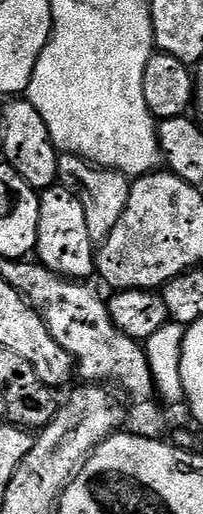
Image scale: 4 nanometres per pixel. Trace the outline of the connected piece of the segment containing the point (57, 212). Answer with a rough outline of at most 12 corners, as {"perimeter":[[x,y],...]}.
{"perimeter":[[61,185],[40,194],[34,254],[64,279],[96,274],[81,201]]}

